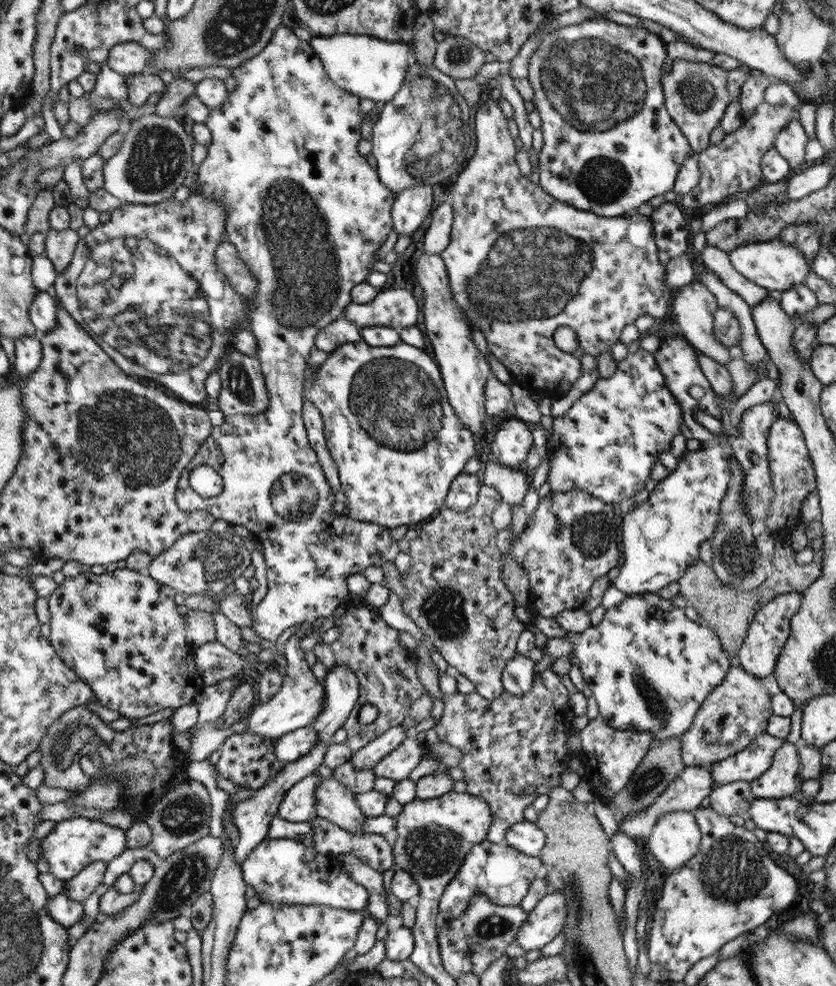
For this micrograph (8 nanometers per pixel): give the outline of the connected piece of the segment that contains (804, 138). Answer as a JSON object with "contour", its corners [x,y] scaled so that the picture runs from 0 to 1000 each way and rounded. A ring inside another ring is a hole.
{"contour":[[[947,120],[931,135],[925,149],[935,160],[943,163],[945,169],[958,172],[967,167],[963,163],[963,150],[967,142],[967,135],[962,132],[962,127]]]}

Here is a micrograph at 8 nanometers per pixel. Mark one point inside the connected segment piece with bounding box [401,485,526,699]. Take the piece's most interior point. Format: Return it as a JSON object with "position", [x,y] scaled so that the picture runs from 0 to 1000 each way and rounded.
{"position":[543,600]}

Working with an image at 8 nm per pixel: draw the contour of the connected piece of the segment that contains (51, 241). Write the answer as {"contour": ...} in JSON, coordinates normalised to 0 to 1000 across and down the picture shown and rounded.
{"contour":[[[60,231],[54,237],[53,260],[60,263],[65,273],[73,277],[84,268],[91,247],[97,241],[92,234],[84,231],[74,234]]]}

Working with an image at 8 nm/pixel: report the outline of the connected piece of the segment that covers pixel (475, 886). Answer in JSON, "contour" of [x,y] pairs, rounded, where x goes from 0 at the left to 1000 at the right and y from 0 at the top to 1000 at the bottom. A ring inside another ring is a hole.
{"contour":[[[579,852],[562,861],[560,867],[535,898],[525,916],[525,928],[529,933],[550,930],[561,921],[568,907],[579,907],[594,919],[621,919],[630,909],[635,896],[650,884],[645,869],[629,868],[626,864],[608,858],[604,854],[590,855]]]}

